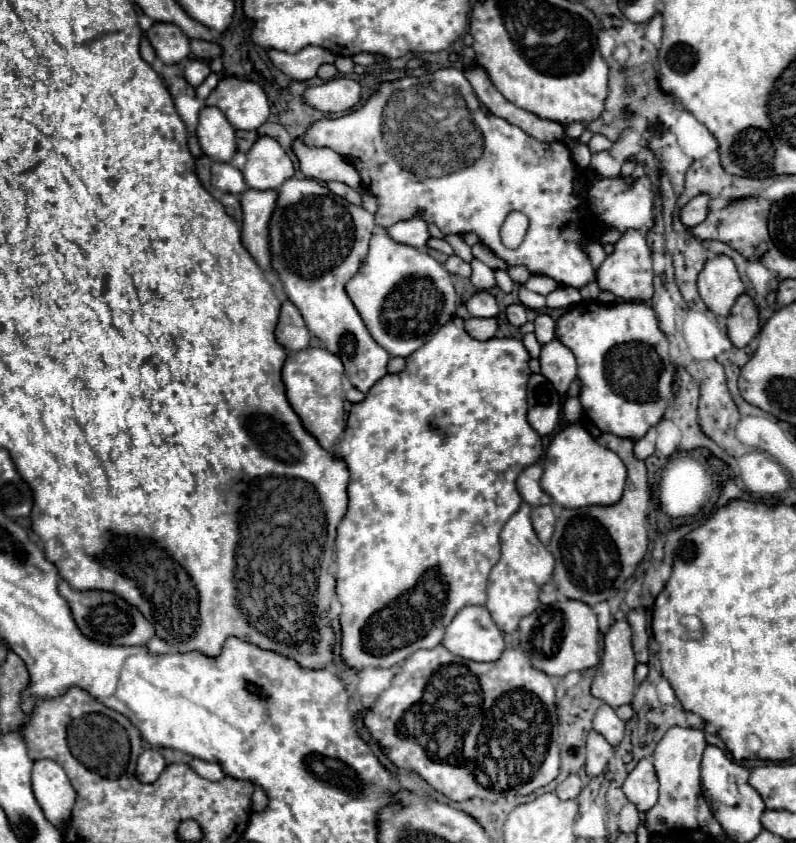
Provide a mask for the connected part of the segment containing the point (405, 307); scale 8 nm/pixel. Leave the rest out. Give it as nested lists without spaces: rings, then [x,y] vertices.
[[[375,232],[371,236],[367,260],[361,264],[359,272],[347,282],[345,290],[355,308],[359,310],[373,340],[379,346],[383,346],[389,352],[389,356],[403,356],[403,358],[421,348],[443,324],[453,320],[459,306],[459,296],[453,288],[451,274],[445,270],[445,266],[415,246],[395,242],[387,232]]]

